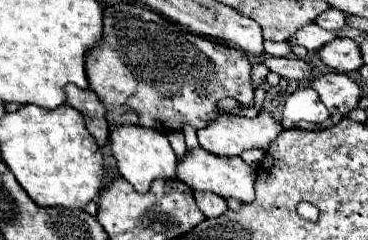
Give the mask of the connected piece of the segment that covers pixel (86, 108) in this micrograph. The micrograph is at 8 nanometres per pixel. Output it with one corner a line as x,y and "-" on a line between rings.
67,84
65,92
67,92
67,104
83,114
89,134
97,140
99,146
105,146
109,142
109,122
105,104
97,100
97,94
93,94
93,90
81,90
73,84

